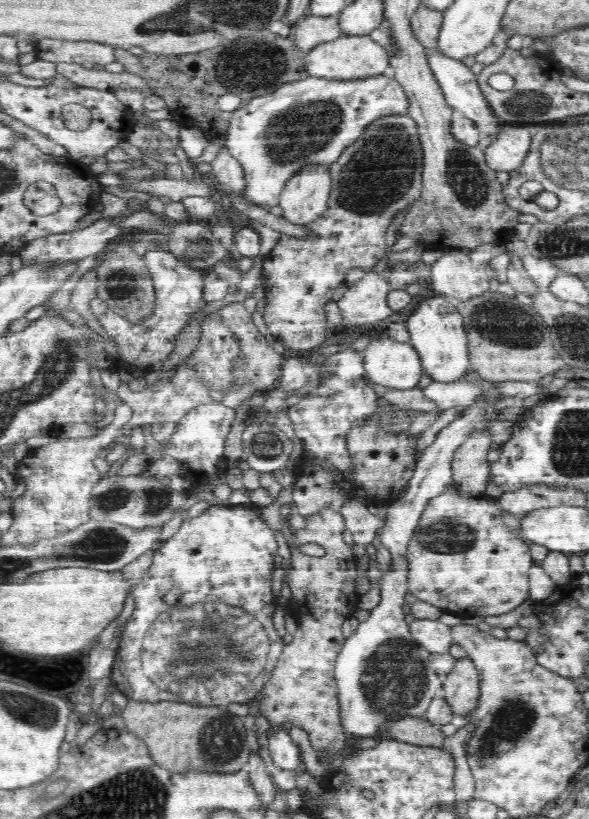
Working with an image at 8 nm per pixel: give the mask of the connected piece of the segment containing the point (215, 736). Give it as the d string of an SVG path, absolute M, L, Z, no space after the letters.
M128 699L127 705L119 713L125 722L124 730L134 733L144 741L148 754L156 765L178 773L192 769L202 769L208 773L229 773L243 768L248 762L251 750L246 743L248 732L244 727L244 718L230 713L226 708L227 705L192 706L172 701L151 703Z

